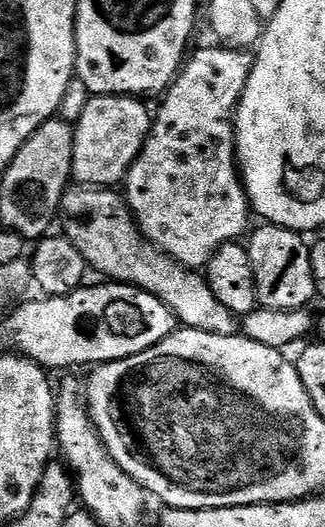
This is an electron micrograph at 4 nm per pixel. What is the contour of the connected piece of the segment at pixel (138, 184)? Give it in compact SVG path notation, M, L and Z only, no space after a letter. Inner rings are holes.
M215 49L200 50L193 58L191 55L183 63L180 73L176 75L172 85L168 87L166 93L163 95L162 101L164 103L161 104L160 111L155 111L152 131L148 133L148 139L144 141L142 152L136 157L135 162L133 162L132 167L129 168L126 175L126 187L128 186L126 201L128 203L128 209L131 210L132 216L136 220L136 225L140 228L140 233L153 246L167 252L179 265L185 268L203 267L220 246L235 243L237 240L243 239L250 230L250 225L248 226L248 214L250 218L248 195L244 193L242 179L238 173L238 167L236 165L236 143L234 141L234 111L236 109L236 103L240 101L240 97L244 91L244 85L248 79L250 58L247 53L239 50Z

